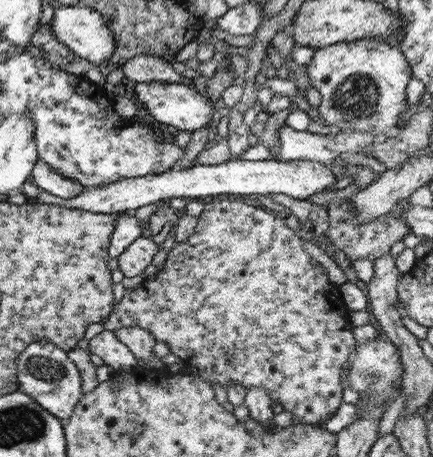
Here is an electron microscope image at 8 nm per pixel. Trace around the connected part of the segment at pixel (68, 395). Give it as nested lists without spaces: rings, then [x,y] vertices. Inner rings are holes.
[[[37,341],[27,344],[16,358],[16,378],[22,392],[62,422],[71,415],[83,394],[82,381],[75,364],[66,356],[66,352],[48,342],[40,344]]]

